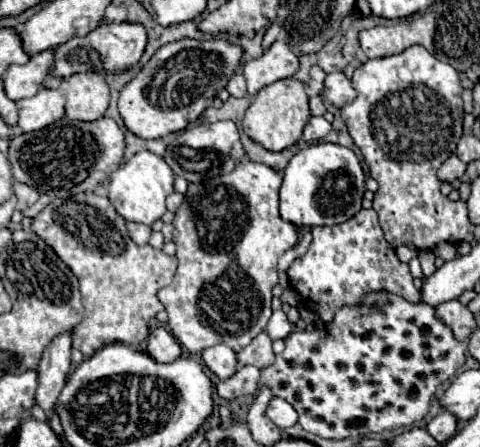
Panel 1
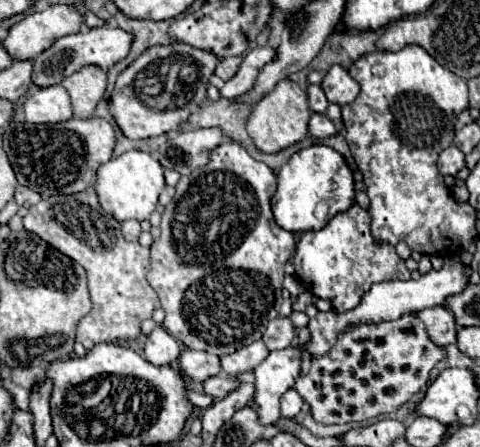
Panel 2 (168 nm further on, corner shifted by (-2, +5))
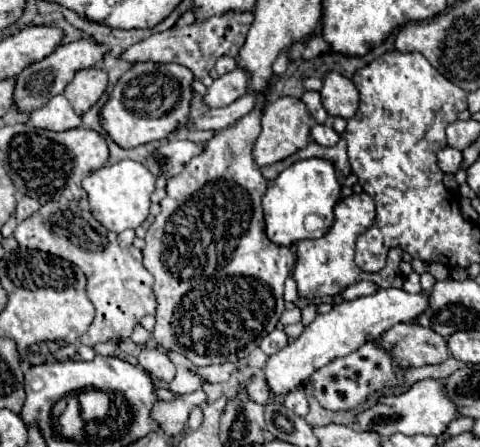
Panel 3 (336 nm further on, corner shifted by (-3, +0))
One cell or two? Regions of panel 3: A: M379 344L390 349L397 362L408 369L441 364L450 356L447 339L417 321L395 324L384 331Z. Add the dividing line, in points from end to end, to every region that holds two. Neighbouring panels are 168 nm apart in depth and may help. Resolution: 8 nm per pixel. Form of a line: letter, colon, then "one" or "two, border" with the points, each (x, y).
A: one

